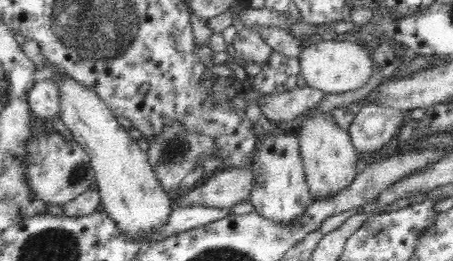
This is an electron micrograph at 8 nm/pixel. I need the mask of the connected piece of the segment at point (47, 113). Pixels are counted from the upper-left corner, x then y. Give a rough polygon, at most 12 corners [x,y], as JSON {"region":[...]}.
{"region":[[36,82],[28,94],[33,114],[59,117],[60,87]]}

